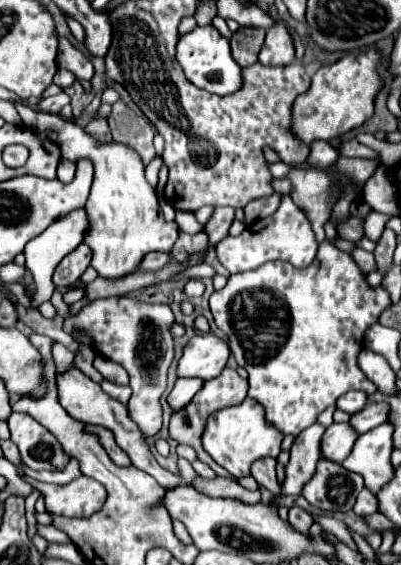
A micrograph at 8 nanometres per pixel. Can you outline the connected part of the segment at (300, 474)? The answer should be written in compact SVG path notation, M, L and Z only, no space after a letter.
M314 423L312 427L304 429L290 449L290 463L286 465L286 481L282 485L282 491L272 499L272 505L278 507L278 501L282 497L300 495L300 487L312 477L312 471L316 469L316 459L320 459L320 441L326 427L320 423Z

